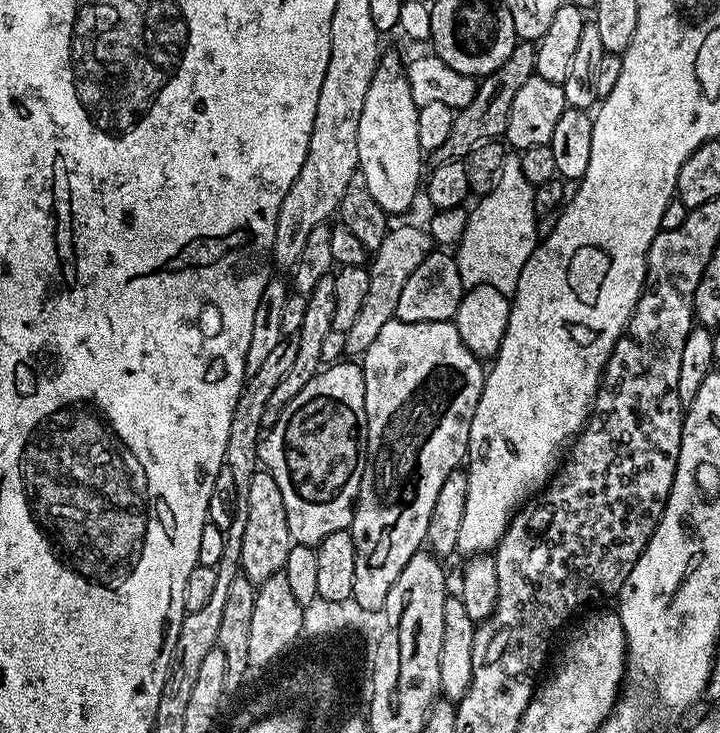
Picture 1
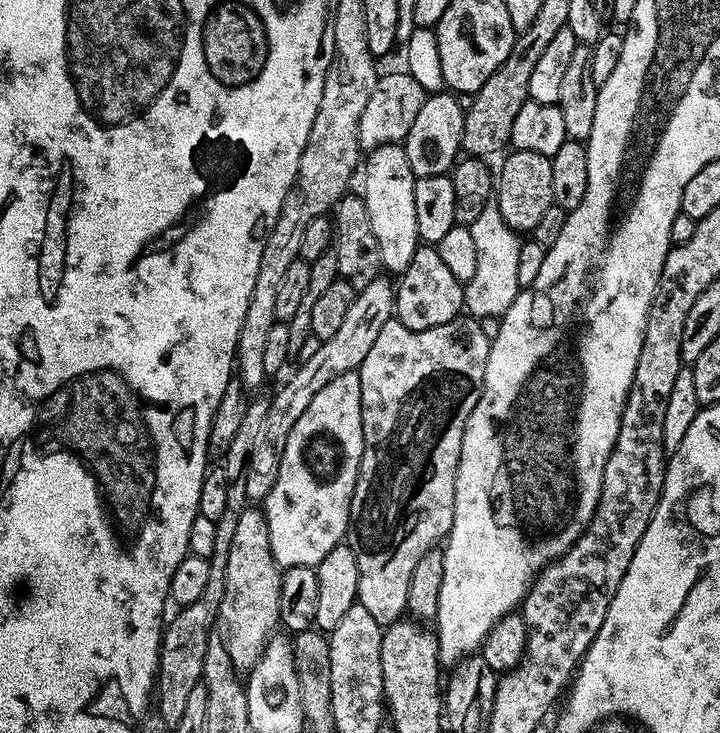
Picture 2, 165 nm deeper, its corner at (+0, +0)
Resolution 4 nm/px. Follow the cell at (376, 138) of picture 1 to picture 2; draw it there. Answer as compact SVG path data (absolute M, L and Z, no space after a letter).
M383 144L371 149L363 161L362 176L363 172L362 195L370 214L370 226L374 226L374 238L378 238L383 271L399 274L406 270L406 266L410 266L410 258L414 258L421 243L418 221L414 215L414 186L417 176L414 170L410 170L410 158L406 158L406 150L400 144Z

